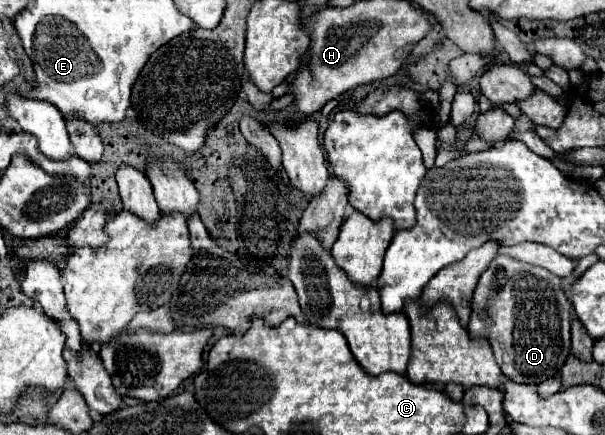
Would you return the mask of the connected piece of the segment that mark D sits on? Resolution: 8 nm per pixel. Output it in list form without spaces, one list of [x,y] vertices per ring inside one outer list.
[[[498,254],[496,260],[492,260],[492,264],[488,266],[488,270],[480,276],[480,282],[474,290],[468,332],[472,338],[484,338],[490,342],[496,362],[508,380],[538,386],[540,382],[558,376],[570,354],[570,320],[570,304],[560,288],[558,276],[550,274],[540,266],[524,264],[510,256]]]

